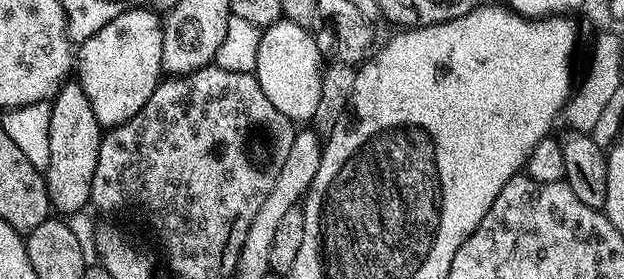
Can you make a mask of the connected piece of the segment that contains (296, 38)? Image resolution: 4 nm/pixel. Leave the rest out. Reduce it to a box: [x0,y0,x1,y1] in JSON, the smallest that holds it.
[254,20,322,124]

